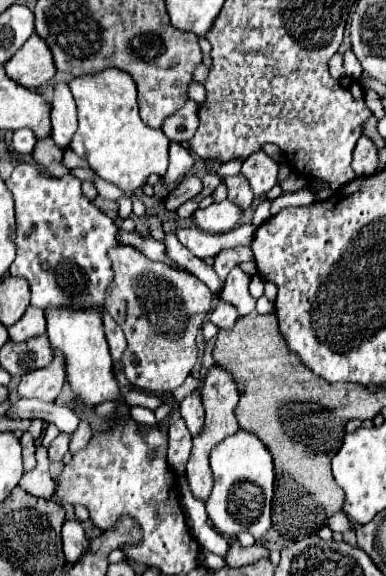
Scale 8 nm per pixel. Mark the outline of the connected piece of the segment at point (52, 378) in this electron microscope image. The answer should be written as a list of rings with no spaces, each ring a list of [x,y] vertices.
[[[55,352],[55,360],[53,364],[49,364],[49,368],[41,368],[37,372],[29,372],[21,376],[19,396],[55,402],[63,382],[65,382],[65,368],[61,368],[61,356],[57,356]]]

